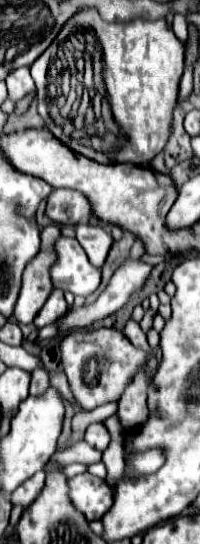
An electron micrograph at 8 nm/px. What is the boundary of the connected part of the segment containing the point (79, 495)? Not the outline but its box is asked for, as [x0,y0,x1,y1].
[68,473,114,519]

